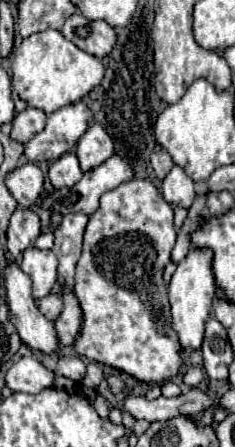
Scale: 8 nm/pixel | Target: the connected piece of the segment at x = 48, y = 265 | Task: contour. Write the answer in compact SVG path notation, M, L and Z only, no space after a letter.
M30 247L22 253L20 267L26 275L30 275L32 293L36 299L42 299L48 293L52 293L56 285L56 267L58 267L58 259L52 251Z

